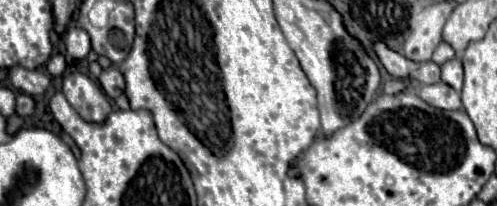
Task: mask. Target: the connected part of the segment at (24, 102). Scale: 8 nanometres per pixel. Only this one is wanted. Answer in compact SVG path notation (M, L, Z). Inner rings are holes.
M24 93L17 94L16 97L16 113L25 118L30 116L35 110L35 103L33 99Z

